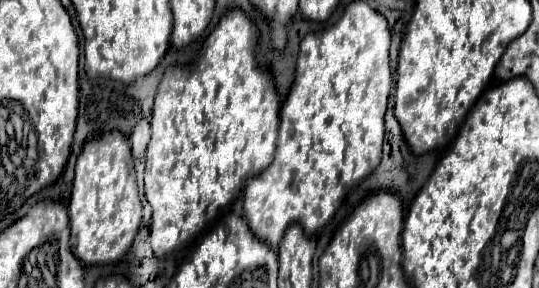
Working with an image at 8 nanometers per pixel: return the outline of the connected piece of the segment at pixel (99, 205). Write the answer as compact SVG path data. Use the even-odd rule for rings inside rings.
M111 132L87 142L77 158L69 200L69 246L73 254L85 264L119 262L129 252L133 238L141 228L141 218L141 200L137 194L127 138L119 132Z

